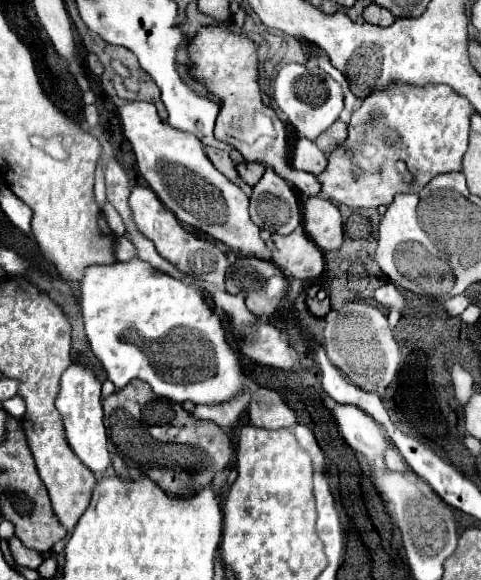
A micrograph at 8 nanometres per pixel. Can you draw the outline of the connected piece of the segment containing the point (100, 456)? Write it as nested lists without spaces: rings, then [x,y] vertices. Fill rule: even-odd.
[[[71,365],[63,377],[61,377],[61,391],[57,397],[57,409],[65,423],[67,443],[77,453],[77,457],[93,471],[103,473],[109,463],[109,451],[107,451],[107,429],[103,425],[103,407],[101,407],[101,381],[95,377],[95,373],[89,367],[83,365]]]

